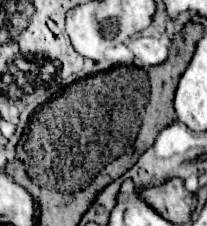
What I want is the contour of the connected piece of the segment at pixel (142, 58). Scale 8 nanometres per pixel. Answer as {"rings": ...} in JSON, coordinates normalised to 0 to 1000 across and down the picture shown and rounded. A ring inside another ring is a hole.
{"rings":[[[657,168],[618,195],[657,248],[667,292],[754,292],[802,274],[812,204],[763,168]]]}

